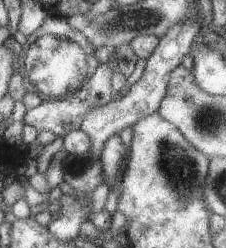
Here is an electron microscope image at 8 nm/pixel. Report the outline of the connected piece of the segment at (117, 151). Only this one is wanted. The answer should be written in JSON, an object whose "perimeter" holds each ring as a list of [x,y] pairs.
{"perimeter":[[[118,134],[107,138],[103,144],[99,158],[104,177],[103,183],[107,185],[109,190],[115,188],[120,192],[120,178],[122,177],[120,170],[123,168],[121,161],[126,150],[126,146],[121,142]]]}

